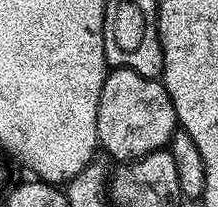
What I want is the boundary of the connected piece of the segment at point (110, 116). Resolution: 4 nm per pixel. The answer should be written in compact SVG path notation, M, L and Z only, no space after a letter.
M112 69L97 104L97 136L102 153L126 164L164 149L177 129L173 100L159 78L146 78L132 70Z

